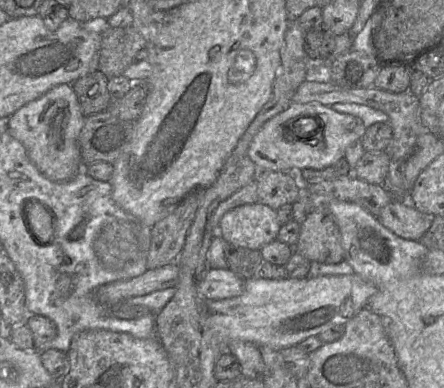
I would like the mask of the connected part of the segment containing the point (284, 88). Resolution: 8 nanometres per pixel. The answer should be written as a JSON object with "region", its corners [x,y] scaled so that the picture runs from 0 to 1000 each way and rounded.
{"region":[[[669,49],[651,54],[642,88],[637,119],[633,124],[633,170],[615,216],[615,235],[608,258],[590,276],[556,335],[538,358],[534,376],[518,405],[507,418],[507,430],[520,430],[541,407],[556,399],[556,387],[574,345],[588,332],[599,312],[644,284],[658,265],[658,250],[671,224],[689,209],[689,134],[685,126],[685,93],[689,80],[680,75]]]}

